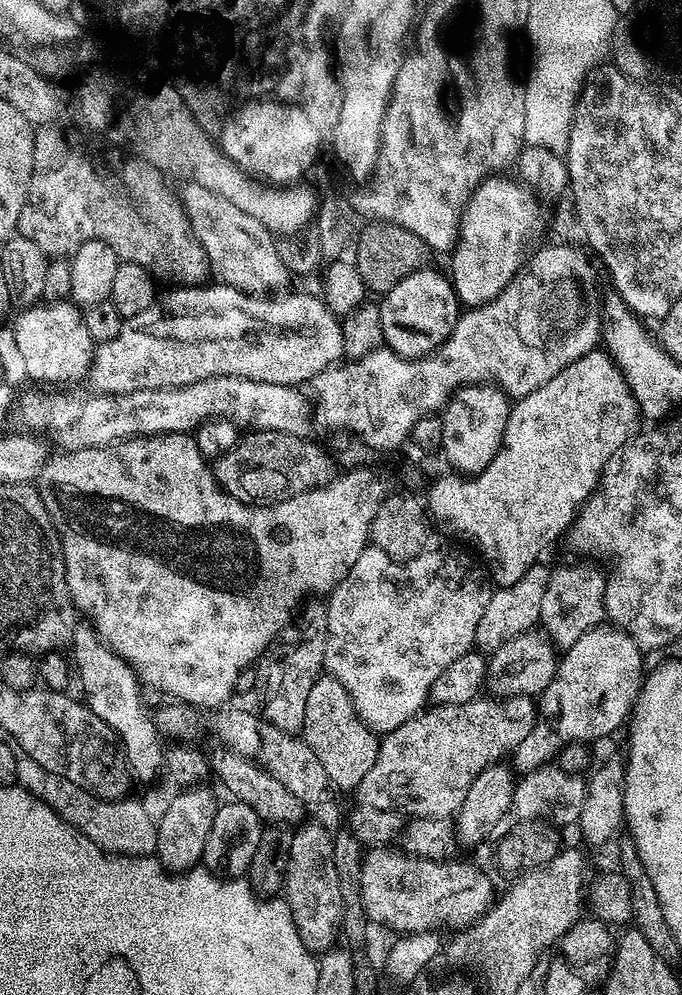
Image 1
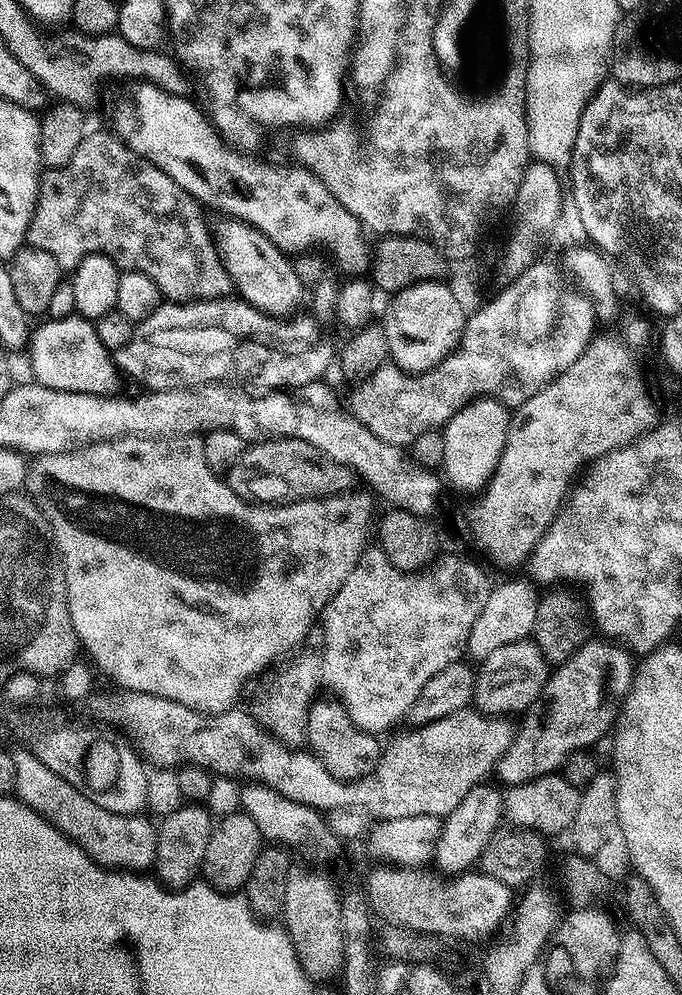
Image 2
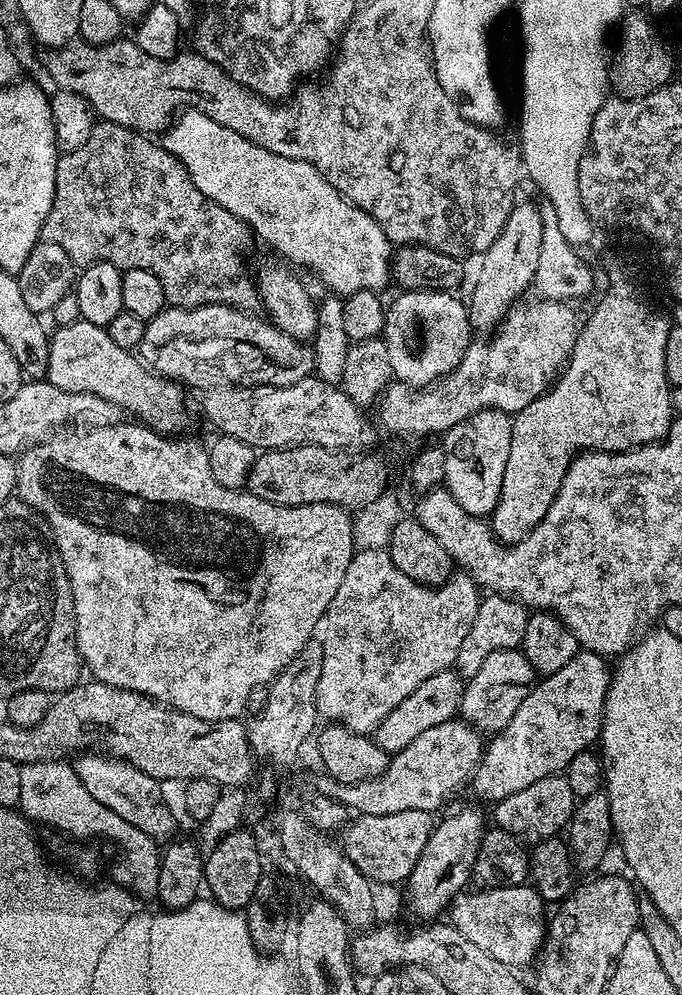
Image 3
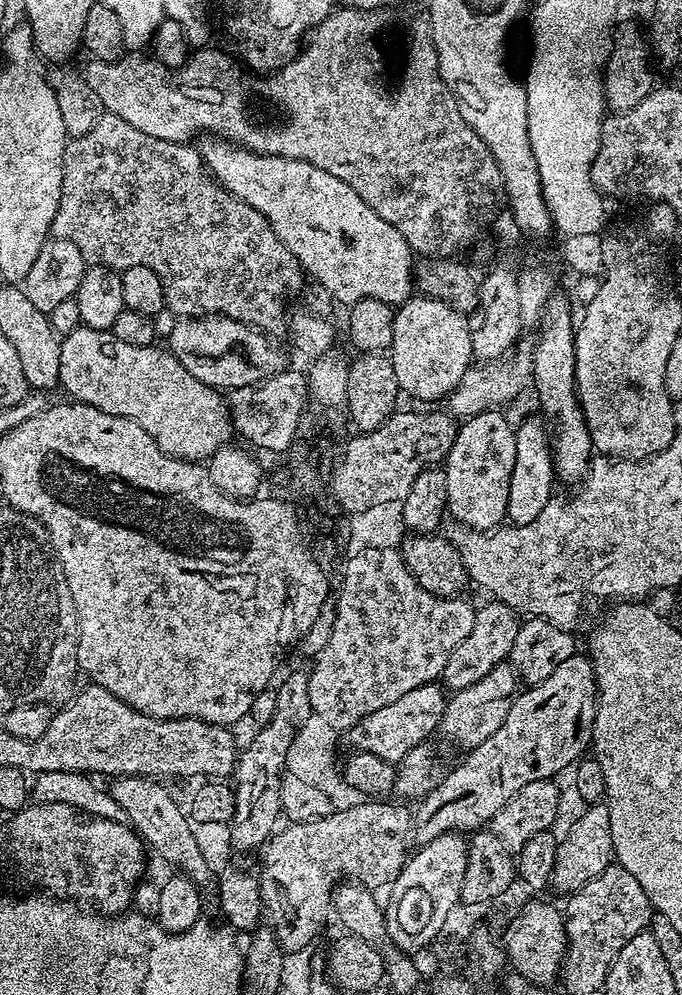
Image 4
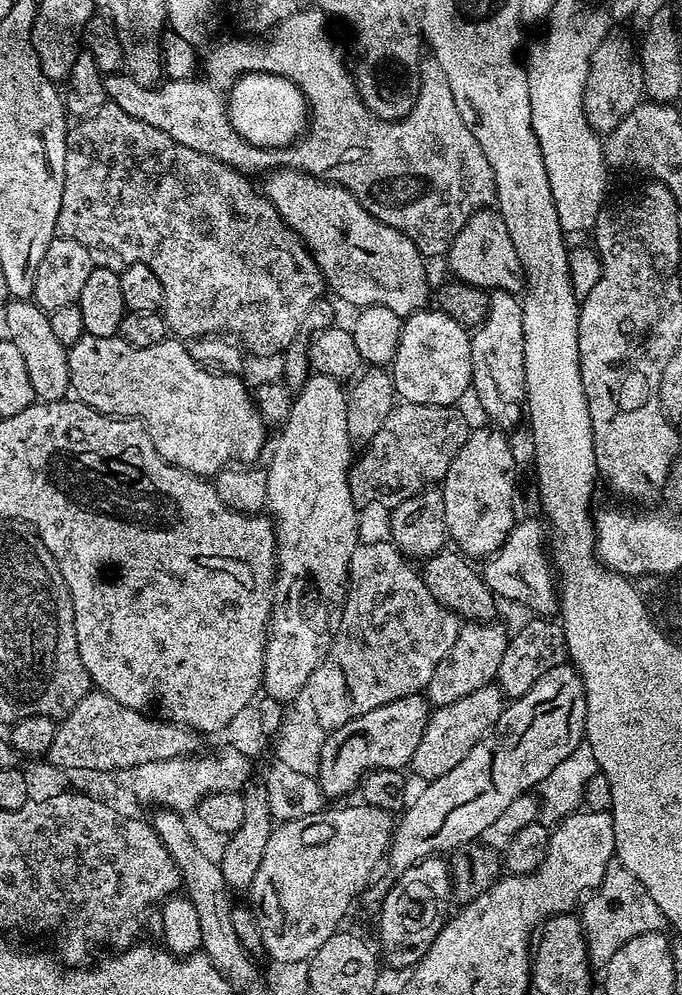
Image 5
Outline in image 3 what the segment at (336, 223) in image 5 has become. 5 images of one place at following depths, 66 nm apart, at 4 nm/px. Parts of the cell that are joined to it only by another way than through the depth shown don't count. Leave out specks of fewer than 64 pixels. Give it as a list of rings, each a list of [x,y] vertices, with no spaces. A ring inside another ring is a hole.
[[[196,109],[185,111],[183,116],[188,124],[173,123],[163,133],[164,148],[178,157],[194,186],[198,186],[206,198],[218,202],[218,206],[230,210],[230,214],[244,221],[259,239],[261,236],[280,255],[277,257],[293,265],[301,264],[301,269],[316,272],[329,293],[341,298],[353,296],[356,292],[379,293],[380,288],[390,284],[394,255],[392,241],[373,216],[366,214],[357,204],[350,203],[337,188],[330,186],[330,182],[326,182],[323,174],[310,166],[310,162],[282,158],[282,154],[274,154],[250,143],[242,138],[242,134],[222,126],[222,122],[214,122],[214,118]]]

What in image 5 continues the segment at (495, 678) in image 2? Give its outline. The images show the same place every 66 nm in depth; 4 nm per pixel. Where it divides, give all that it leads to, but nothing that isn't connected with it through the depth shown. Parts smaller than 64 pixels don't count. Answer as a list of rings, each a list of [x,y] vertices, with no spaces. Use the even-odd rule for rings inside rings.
[[[490,683],[482,686],[482,690],[474,690],[474,694],[466,694],[466,698],[458,698],[458,702],[450,702],[450,706],[436,708],[429,715],[426,730],[418,741],[418,750],[414,750],[411,771],[416,771],[424,782],[450,774],[450,770],[454,770],[454,766],[458,766],[458,762],[462,762],[462,758],[466,758],[466,754],[496,727],[505,707],[504,693],[495,683]]]

